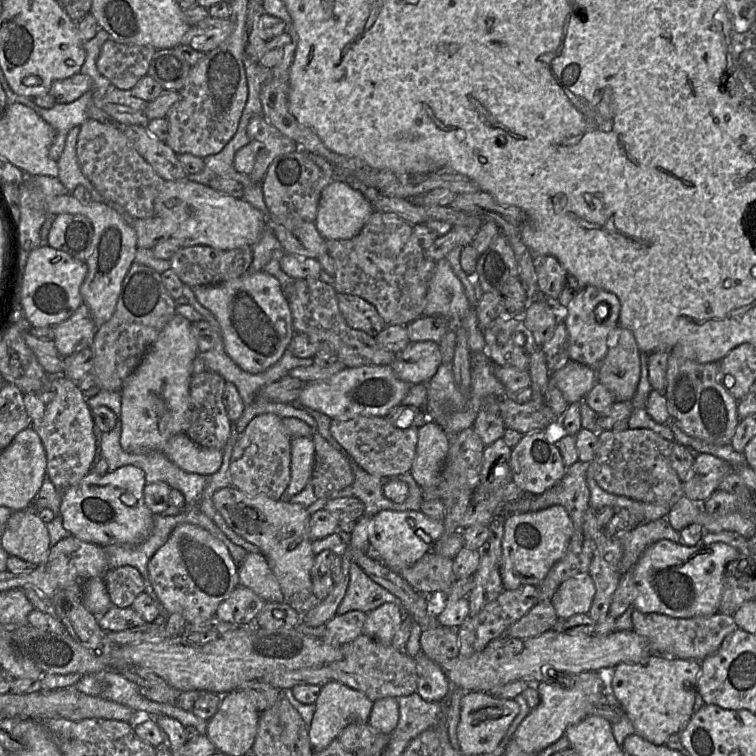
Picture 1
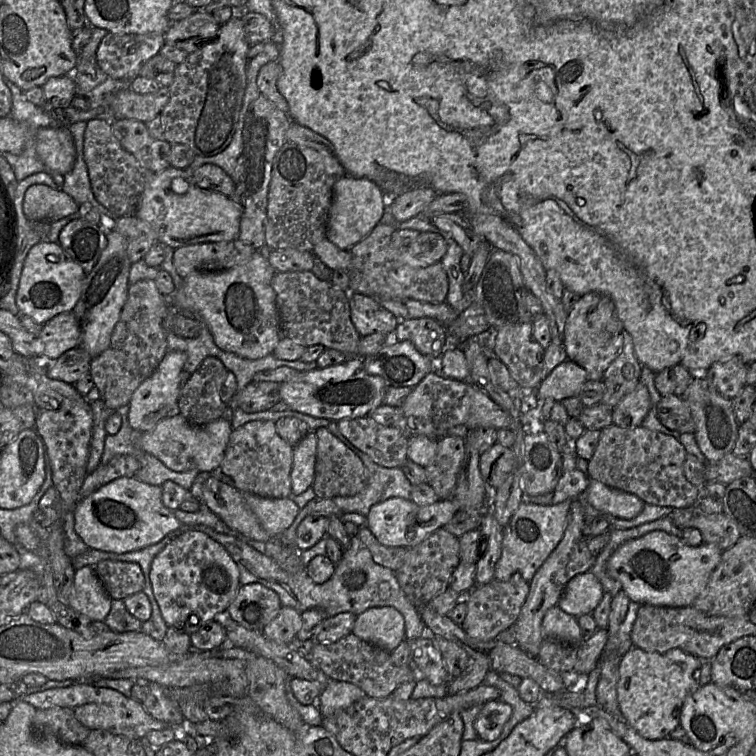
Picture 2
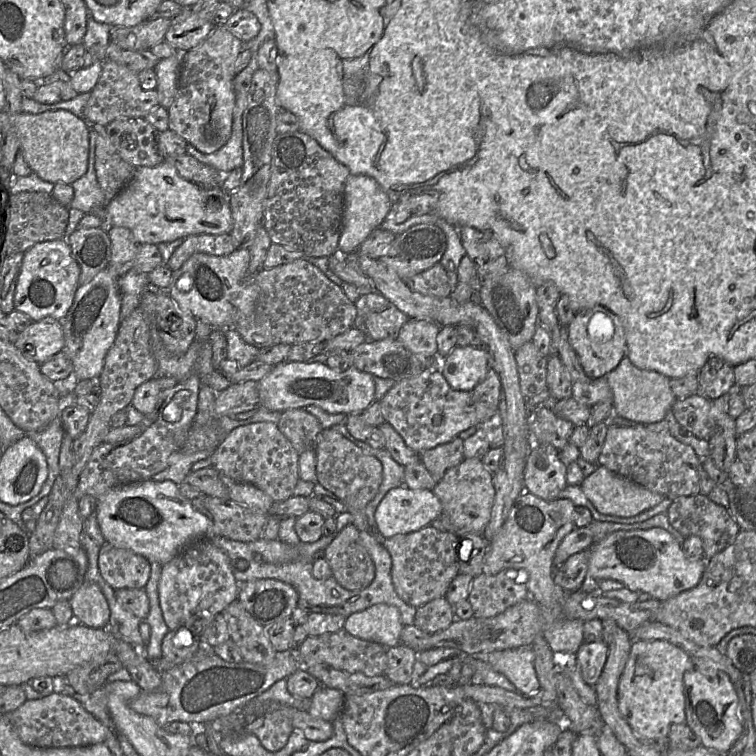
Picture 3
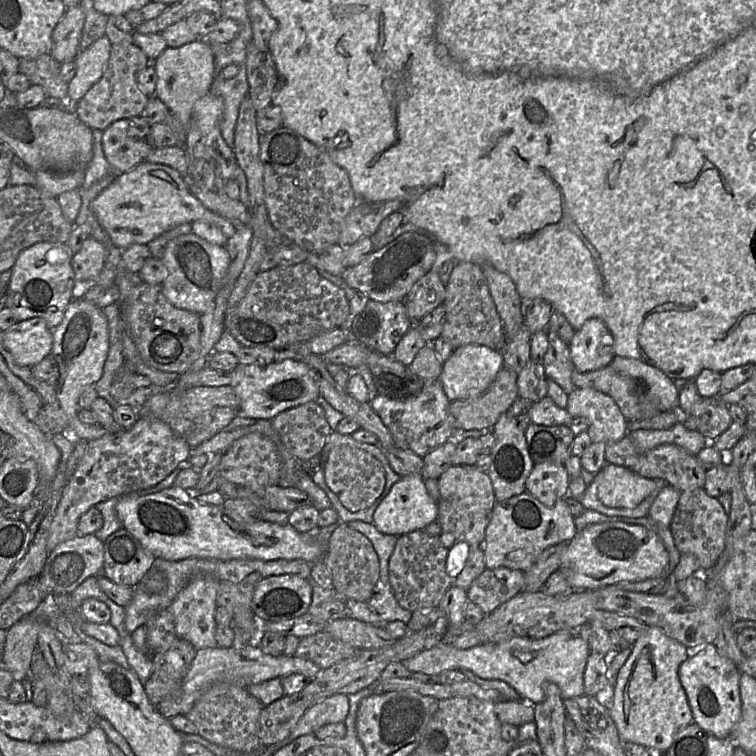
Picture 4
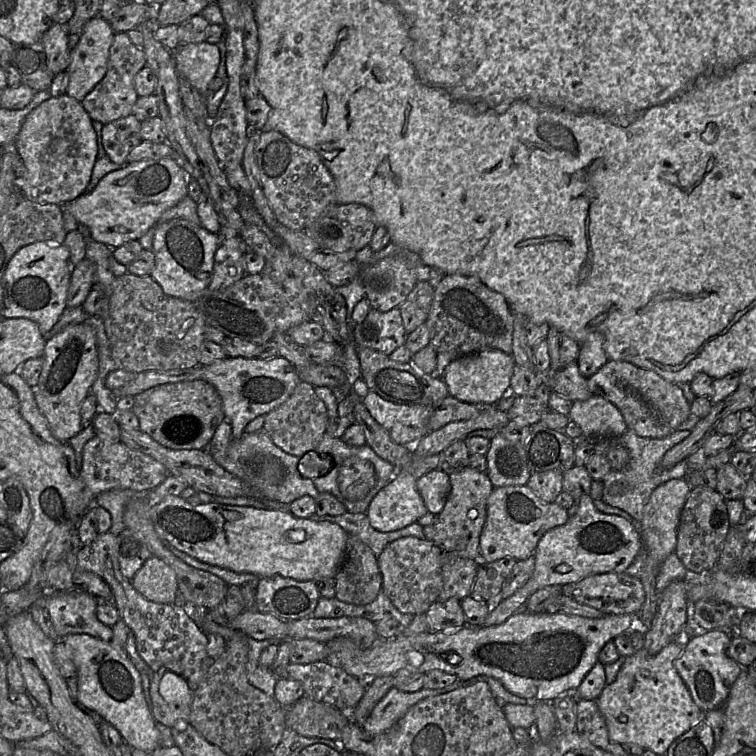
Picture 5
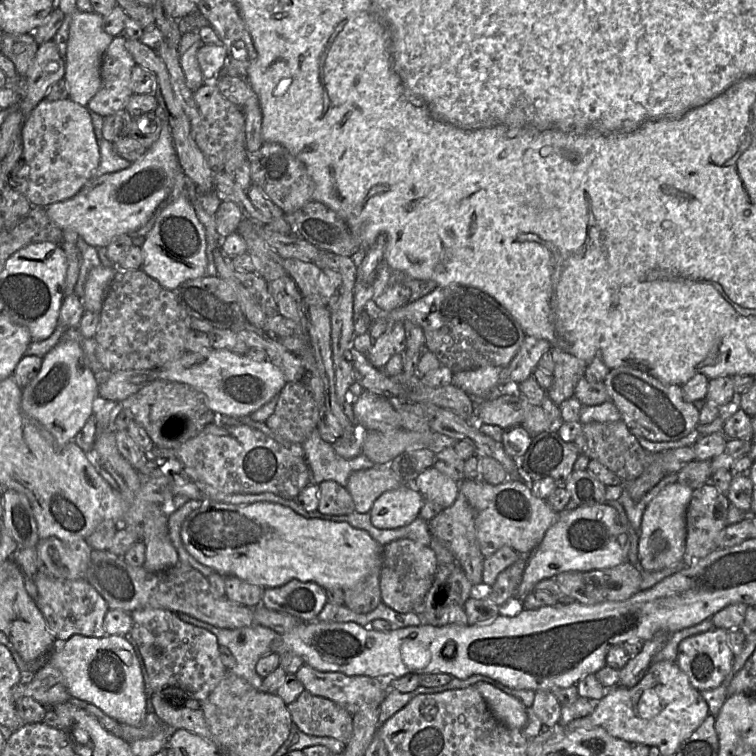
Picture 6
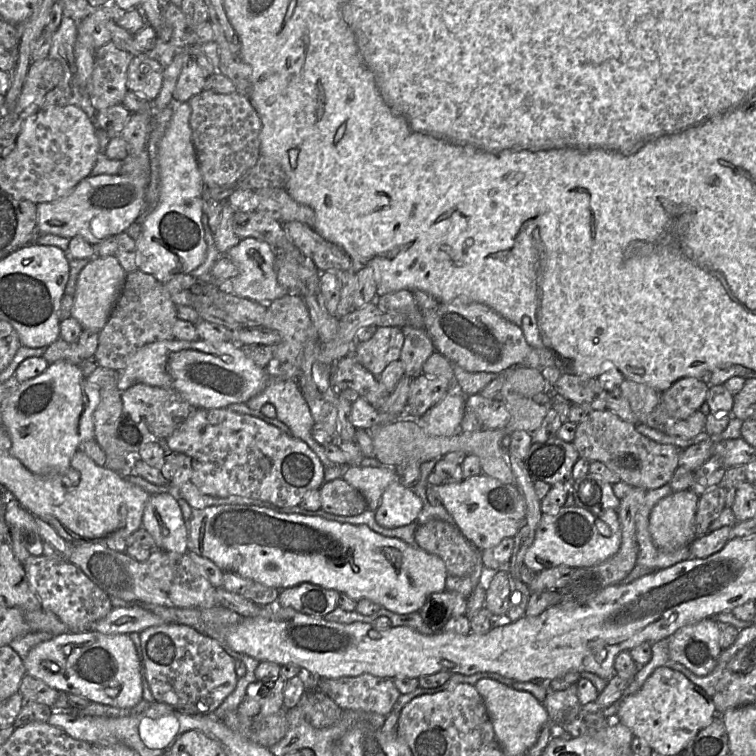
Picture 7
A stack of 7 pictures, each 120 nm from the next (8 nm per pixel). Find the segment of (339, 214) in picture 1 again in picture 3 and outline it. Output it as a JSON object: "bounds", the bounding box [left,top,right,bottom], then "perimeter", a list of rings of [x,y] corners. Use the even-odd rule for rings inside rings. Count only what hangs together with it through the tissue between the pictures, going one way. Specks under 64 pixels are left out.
{"bounds":[338,175,393,252],"perimeter":[[[349,175],[344,186],[344,203],[341,219],[341,233],[338,250],[356,252],[359,245],[368,235],[382,224],[393,200],[371,177],[365,175]]]}

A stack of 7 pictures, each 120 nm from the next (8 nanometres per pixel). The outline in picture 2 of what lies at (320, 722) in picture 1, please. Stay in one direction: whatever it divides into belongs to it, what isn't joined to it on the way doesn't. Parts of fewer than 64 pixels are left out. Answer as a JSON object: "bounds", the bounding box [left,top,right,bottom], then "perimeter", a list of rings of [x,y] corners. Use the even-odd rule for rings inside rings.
{"bounds":[317,680,365,719],"perimeter":[[[330,680],[323,687],[317,700],[317,706],[324,719],[349,707],[365,695],[364,691],[352,683]]]}

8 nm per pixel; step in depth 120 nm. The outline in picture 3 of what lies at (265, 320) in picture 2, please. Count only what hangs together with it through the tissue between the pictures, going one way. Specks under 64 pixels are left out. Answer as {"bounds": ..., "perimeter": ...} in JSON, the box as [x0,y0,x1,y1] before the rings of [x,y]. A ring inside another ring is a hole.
{"bounds":[166,249,259,332],"perimeter":[[[249,249],[234,250],[226,256],[195,253],[180,269],[172,272],[171,282],[166,290],[176,306],[191,313],[213,329],[223,332],[248,326],[254,319],[259,288],[256,276],[249,274]]]}

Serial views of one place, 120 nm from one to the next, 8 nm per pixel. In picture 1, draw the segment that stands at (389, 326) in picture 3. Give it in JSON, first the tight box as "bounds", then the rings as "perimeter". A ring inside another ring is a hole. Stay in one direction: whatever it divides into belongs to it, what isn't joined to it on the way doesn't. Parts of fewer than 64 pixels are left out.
{"bounds":[337,293,387,337],"perimeter":[[[337,293],[338,307],[347,324],[376,337],[387,325],[374,305],[359,296]]]}

